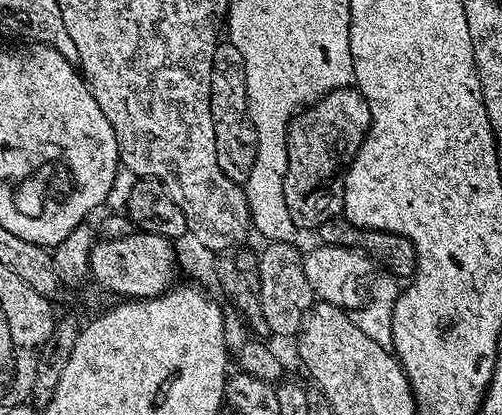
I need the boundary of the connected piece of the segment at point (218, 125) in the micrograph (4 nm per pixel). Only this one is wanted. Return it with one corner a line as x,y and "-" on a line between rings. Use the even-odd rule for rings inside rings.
221,42
215,48
211,71
211,113
217,138
217,162
221,170
230,180
246,181
255,157
255,131
247,113
245,62
241,58
241,50
230,42

